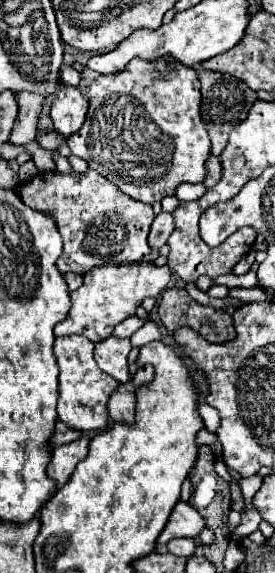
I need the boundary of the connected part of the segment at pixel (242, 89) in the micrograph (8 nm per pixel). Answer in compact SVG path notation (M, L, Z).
M198 70L198 80L202 84L202 120L206 122L206 128L208 128L210 140L212 140L212 154L220 156L226 146L230 130L236 128L248 116L248 112L250 112L252 104L258 100L258 96L242 80L238 80L230 74Z

